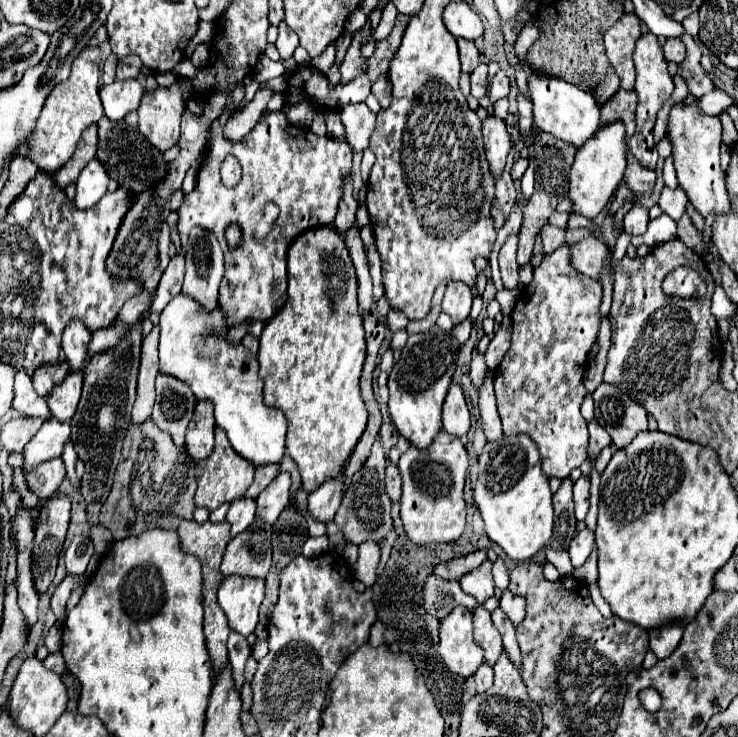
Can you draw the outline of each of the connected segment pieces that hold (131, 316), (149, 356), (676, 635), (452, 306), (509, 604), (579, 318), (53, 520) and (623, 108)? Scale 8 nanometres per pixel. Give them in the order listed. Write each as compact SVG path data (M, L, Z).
M141 291L139 295L127 299L127 303L123 305L123 309L119 311L117 321L123 323L123 325L127 325L127 327L131 327L137 321L137 317L141 315L141 311L147 309L147 305L149 305L149 293Z
M153 327L149 335L143 339L140 366L137 379L137 395L131 413L131 423L141 425L151 417L151 409L155 403L155 377L157 377L157 341L159 327Z
M667 625L663 629L649 631L651 651L655 653L657 659L665 659L677 649L681 637L683 637L683 627L679 627L679 625Z
M451 281L445 291L445 297L441 301L441 309L451 317L453 325L459 325L469 315L471 301L473 301L471 287L467 287L465 283L459 283L459 281Z
M503 591L501 599L499 599L499 607L513 621L513 625L519 625L523 621L523 617L525 617L525 601L523 601L523 597L515 595L511 591Z
M563 245L545 255L543 263L533 273L533 281L523 287L511 313L511 347L495 373L497 411L505 435L527 433L529 437L533 437L543 457L545 475L557 479L565 479L587 459L587 421L581 417L579 407L583 403L583 397L587 395L583 387L583 375L587 369L587 353L599 333L599 305L603 297L599 281L583 277L583 273L571 269L571 263L567 263L567 247L569 245Z
M51 497L47 499L39 513L39 525L35 531L35 543L31 551L31 575L37 593L45 593L55 577L57 559L63 549L65 533L69 527L69 497Z
M619 91L607 105L601 107L601 125L609 125L621 121L625 125L625 135L631 137L635 133L635 107L637 97L635 91Z

